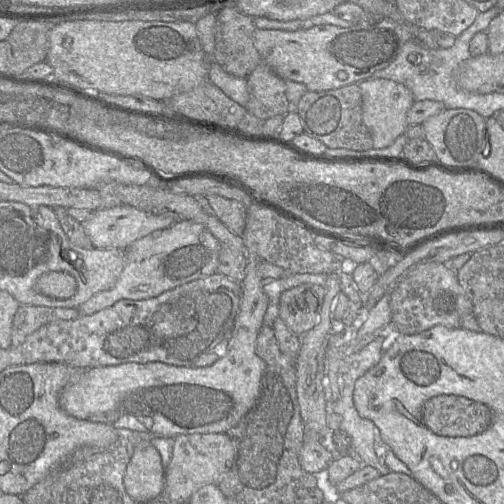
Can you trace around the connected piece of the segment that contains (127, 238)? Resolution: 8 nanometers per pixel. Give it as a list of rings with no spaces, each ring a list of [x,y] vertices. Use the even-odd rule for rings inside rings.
[[[120,204],[95,211],[83,227],[95,248],[125,250],[134,241],[164,230],[174,222],[170,216]]]

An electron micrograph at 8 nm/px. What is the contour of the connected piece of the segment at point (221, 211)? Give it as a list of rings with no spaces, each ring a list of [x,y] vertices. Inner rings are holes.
[[[219,195],[195,198],[198,198],[199,205],[200,200],[205,198],[213,210],[214,216],[216,216],[231,232],[243,236],[248,209],[241,202],[227,199]]]

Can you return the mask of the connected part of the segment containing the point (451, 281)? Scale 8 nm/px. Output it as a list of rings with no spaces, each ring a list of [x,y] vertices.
[[[431,262],[409,273],[390,293],[391,323],[397,333],[418,334],[442,325],[460,327],[461,317],[473,314],[473,305],[457,279],[457,271],[448,264]]]

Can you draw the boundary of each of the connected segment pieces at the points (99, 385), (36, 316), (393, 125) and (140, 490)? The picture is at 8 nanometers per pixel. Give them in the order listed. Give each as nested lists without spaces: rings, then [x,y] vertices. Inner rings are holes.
[[[247,251],[239,312],[226,352],[215,363],[202,368],[162,362],[124,363],[79,370],[60,393],[60,407],[81,420],[104,423],[116,429],[148,432],[162,438],[184,434],[223,434],[234,428],[254,406],[266,368],[255,351],[268,306],[259,273],[260,261]]]
[[[20,305],[13,319],[11,346],[22,344],[30,334],[46,324],[55,321],[72,320],[79,316],[77,308]]]
[[[367,79],[360,82],[359,86],[362,95],[362,118],[372,137],[373,148],[385,148],[405,133],[408,127],[407,113],[414,98],[404,85],[389,79]]]
[[[150,441],[135,445],[126,465],[125,491],[136,503],[156,500],[164,495],[165,468],[158,450]]]

